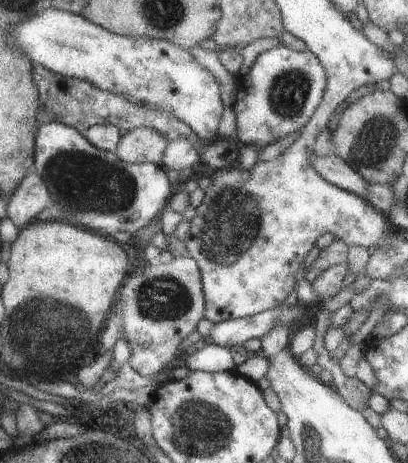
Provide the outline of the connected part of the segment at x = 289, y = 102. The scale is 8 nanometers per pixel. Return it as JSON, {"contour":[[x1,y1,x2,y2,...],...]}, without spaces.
{"contour":[[283,44,258,54,249,66,245,76,237,74,234,78,235,101,231,108,235,114,235,130,232,138,239,143,253,144,263,148,279,137,299,132,316,110,326,84,326,75,319,60,308,51,294,51]]}

